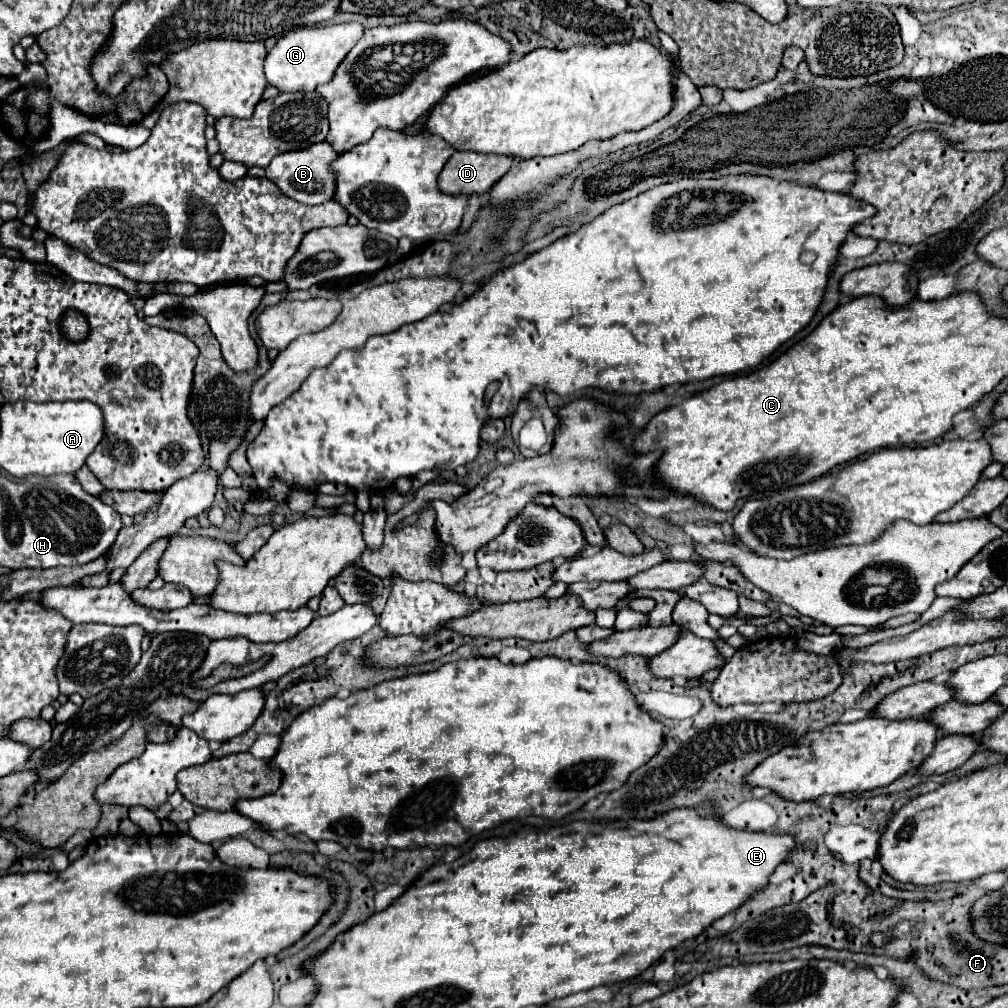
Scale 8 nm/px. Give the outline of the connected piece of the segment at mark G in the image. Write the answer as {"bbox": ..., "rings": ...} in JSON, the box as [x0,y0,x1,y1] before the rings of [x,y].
{"bbox":[265,22,365,92],"rings":[[[359,22],[295,28],[269,50],[265,58],[265,76],[269,84],[281,92],[313,92],[319,84],[327,84],[327,80],[335,76],[335,68],[339,68],[347,52],[363,38],[363,32],[365,28]]]}

